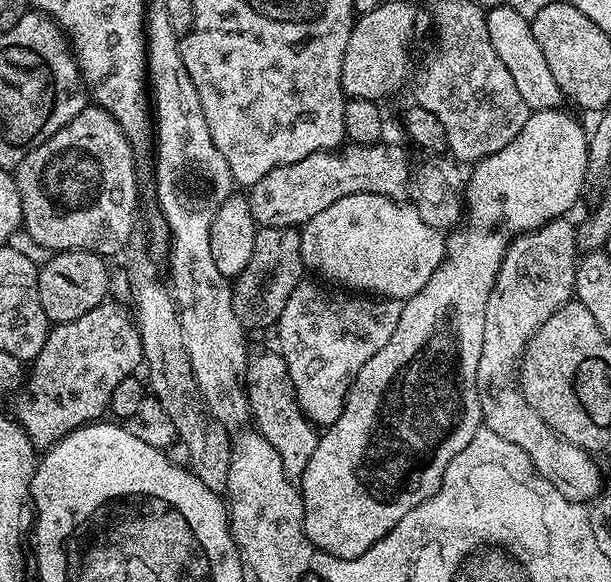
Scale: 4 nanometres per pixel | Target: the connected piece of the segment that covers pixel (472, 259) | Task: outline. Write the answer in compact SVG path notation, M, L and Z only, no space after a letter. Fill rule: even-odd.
M566 109L557 110L537 110L528 113L525 120L525 128L501 148L501 152L493 152L489 156L480 158L478 162L470 167L471 175L465 178L465 217L460 225L446 235L447 254L443 257L443 262L429 276L429 284L421 288L414 296L403 302L401 320L397 320L397 328L393 331L393 336L389 336L385 348L373 356L357 372L357 376L351 381L351 387L347 393L347 399L343 405L341 416L333 425L326 427L320 433L317 448L313 450L313 456L309 458L309 464L305 466L303 477L298 479L297 485L303 495L303 527L305 536L311 542L316 551L324 554L332 554L335 558L356 558L365 553L377 540L384 538L390 530L417 504L429 500L437 488L441 488L441 480L445 476L445 468L473 440L473 436L481 428L483 417L481 416L481 404L477 396L477 360L481 360L481 340L485 337L485 304L489 304L489 292L493 292L493 284L497 280L497 272L501 268L501 260L509 248L509 244L519 234L528 234L530 230L541 228L545 223L552 222L555 218L562 218L570 215L571 209L575 206L575 201L579 198L579 193L585 190L587 181L587 136L588 131L583 130L583 126L571 114L566 114Z

